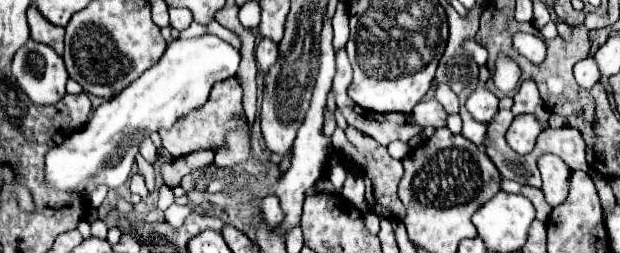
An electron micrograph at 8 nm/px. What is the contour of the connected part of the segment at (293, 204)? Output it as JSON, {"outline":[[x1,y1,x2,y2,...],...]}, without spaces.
{"outline":[[324,19,324,29,322,29,322,57,320,57,320,71,318,71,318,79,314,85,314,95,312,95,312,103,310,109,306,113,306,119,302,123,302,127,298,129,298,137,294,141,294,155,292,155,292,165,286,171,286,175,282,179,278,179,278,183,274,185,274,189,270,191,272,195,280,197,282,209,286,211,286,219,284,223,278,227,278,233,284,237,286,231,290,227,294,227,296,223,300,223,300,215,302,215,302,203,304,203,304,193,306,189,310,189,322,175,324,175,324,163,330,155,330,137,326,137,322,133,322,121,324,121,324,107,326,107,326,95,332,87,332,77,334,77,334,49,332,49,332,25,328,19]]}

